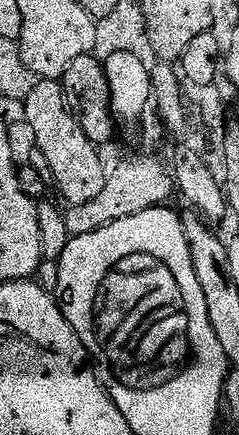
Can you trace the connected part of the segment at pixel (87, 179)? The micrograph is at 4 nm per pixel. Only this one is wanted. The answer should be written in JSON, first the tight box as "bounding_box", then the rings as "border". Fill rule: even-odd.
{"bounding_box":[22,79,106,205],"border":[[[37,79],[30,94],[22,101],[24,116],[28,119],[28,128],[36,139],[35,151],[46,158],[46,166],[50,166],[51,183],[60,191],[60,196],[68,200],[69,205],[85,204],[90,198],[96,198],[104,185],[106,167],[100,161],[101,149],[82,134],[82,126],[78,126],[75,114],[68,109],[64,100],[64,86],[59,79]]]}

